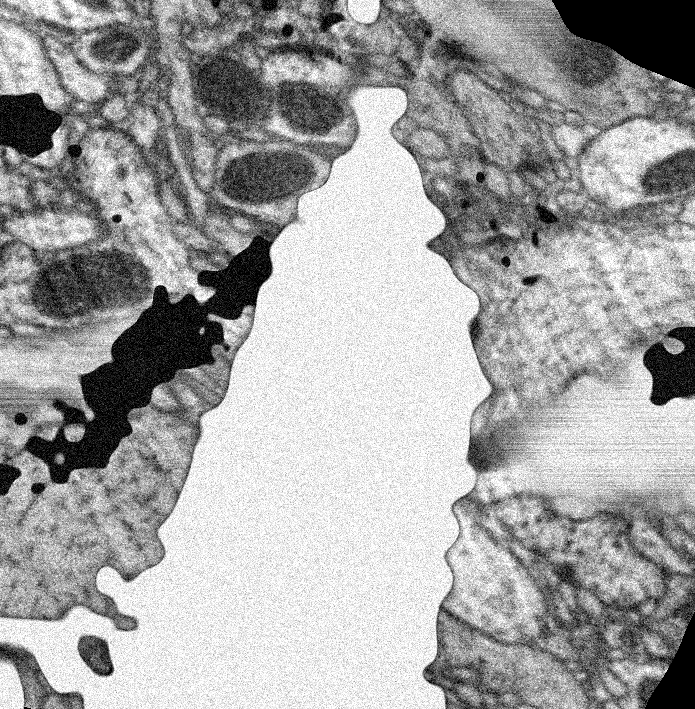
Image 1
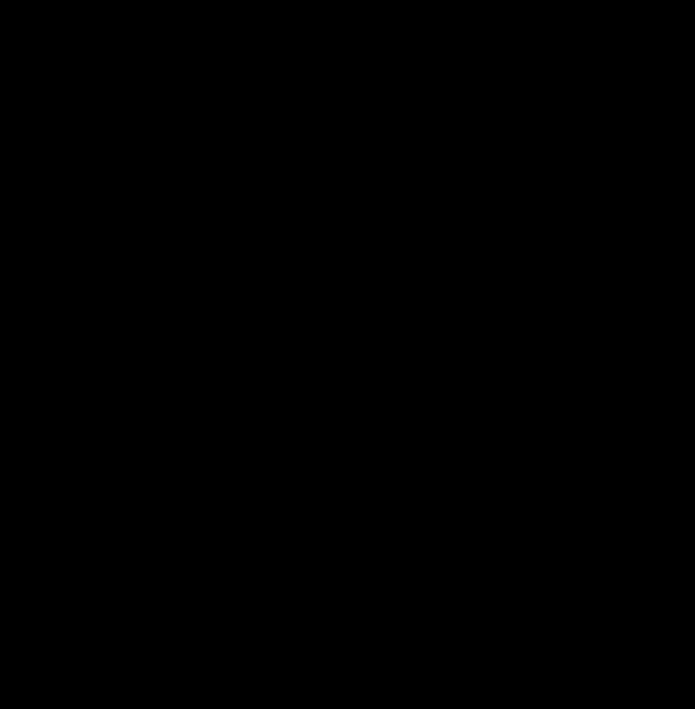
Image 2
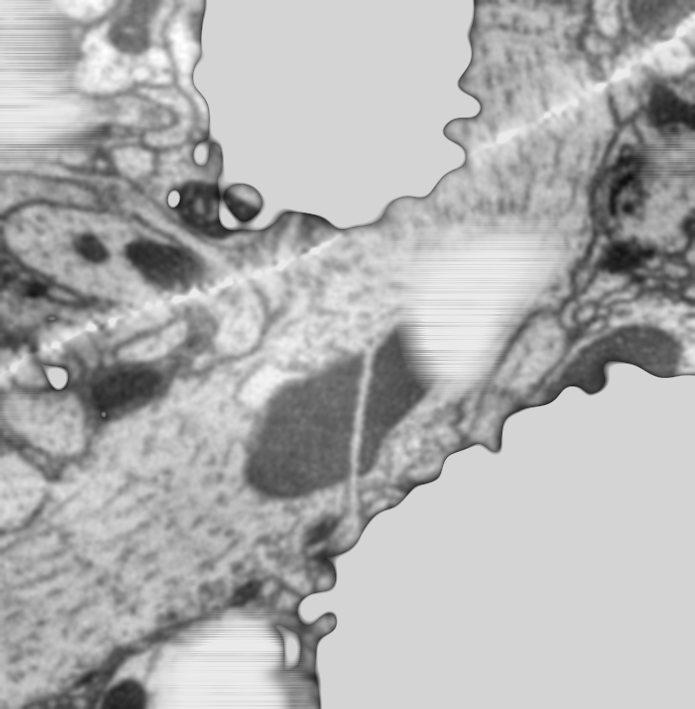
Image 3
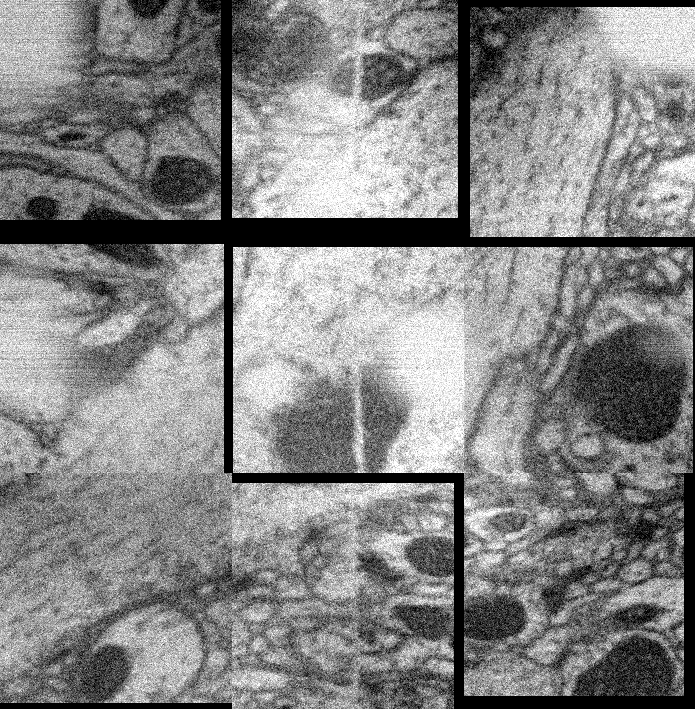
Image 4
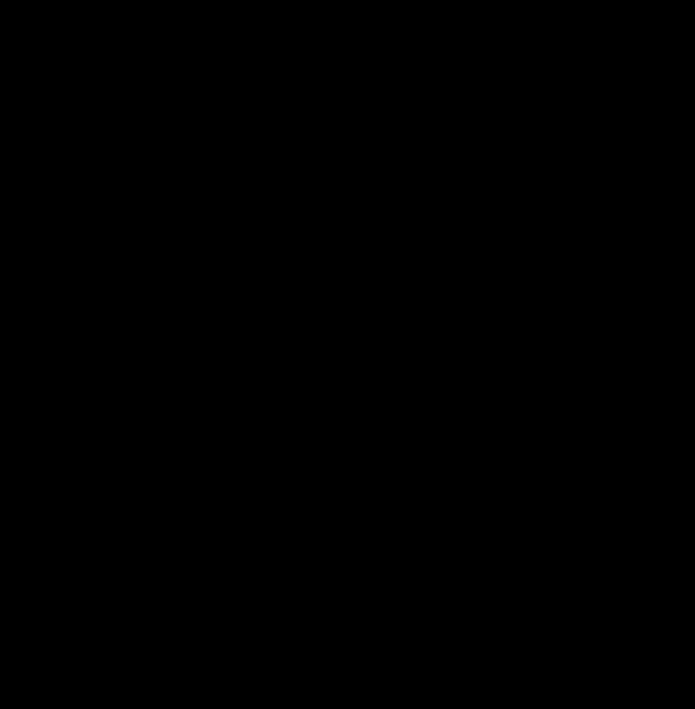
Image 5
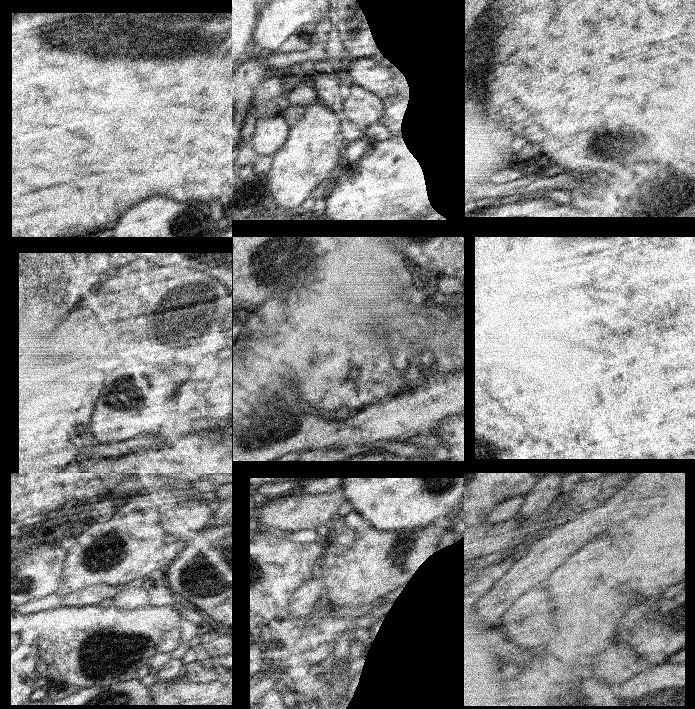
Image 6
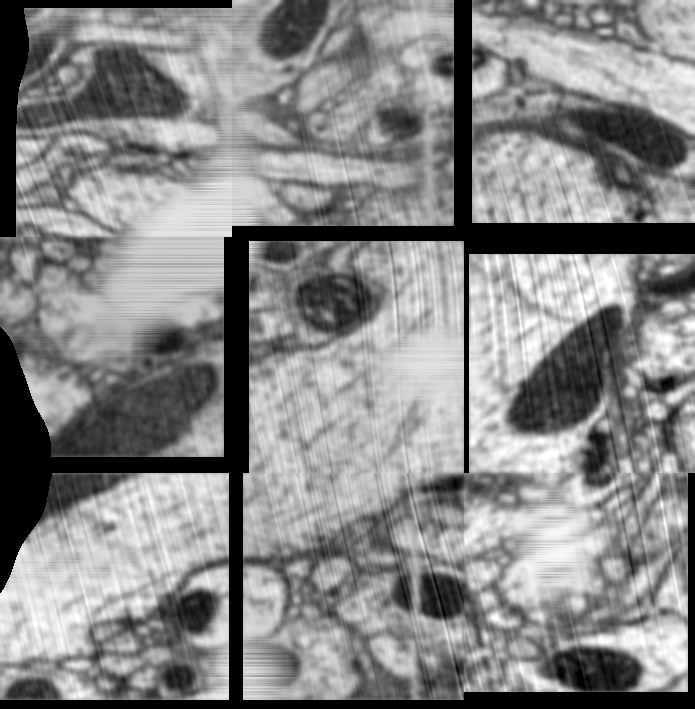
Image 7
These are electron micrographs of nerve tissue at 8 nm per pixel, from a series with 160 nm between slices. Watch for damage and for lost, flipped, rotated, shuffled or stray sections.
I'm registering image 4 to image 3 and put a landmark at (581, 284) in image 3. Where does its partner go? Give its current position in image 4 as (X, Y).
(557, 282)

